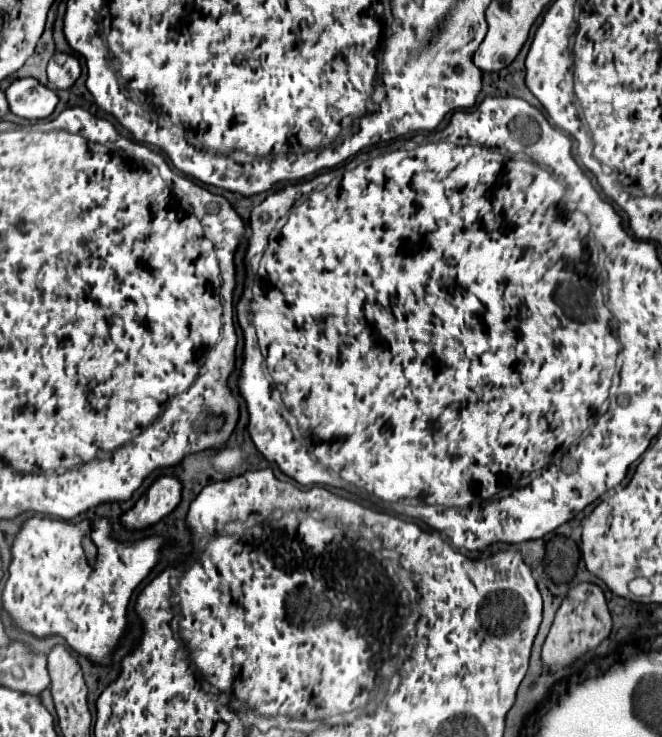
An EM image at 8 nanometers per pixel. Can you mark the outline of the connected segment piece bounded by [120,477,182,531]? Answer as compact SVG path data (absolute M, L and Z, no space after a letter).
M160 477L156 479L146 495L138 499L138 503L120 515L120 523L126 529L138 531L158 523L180 503L180 481L176 477Z

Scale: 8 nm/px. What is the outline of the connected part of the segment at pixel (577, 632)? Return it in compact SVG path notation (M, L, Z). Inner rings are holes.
M578 583L568 589L562 599L556 617L552 621L550 633L542 645L542 667L544 671L552 671L554 667L570 667L576 659L596 649L604 639L608 639L612 631L612 617L606 605L604 591L596 583Z

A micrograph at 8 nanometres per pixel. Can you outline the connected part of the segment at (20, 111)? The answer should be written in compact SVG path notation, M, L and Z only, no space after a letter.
M32 77L12 81L6 89L6 99L10 103L10 111L22 119L44 119L58 103L58 95Z

